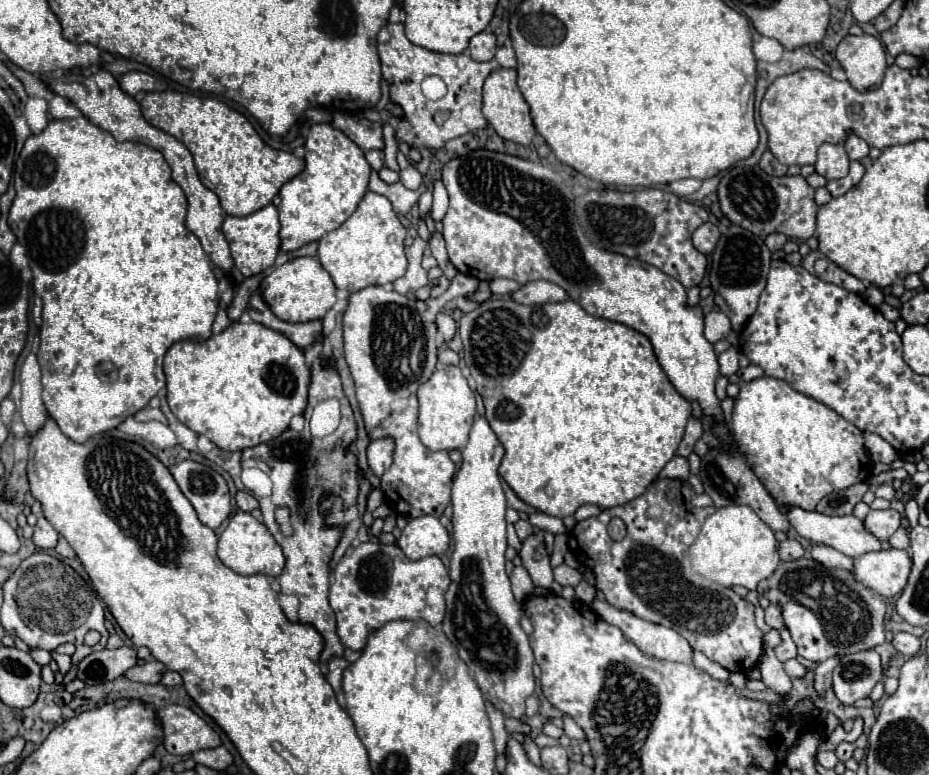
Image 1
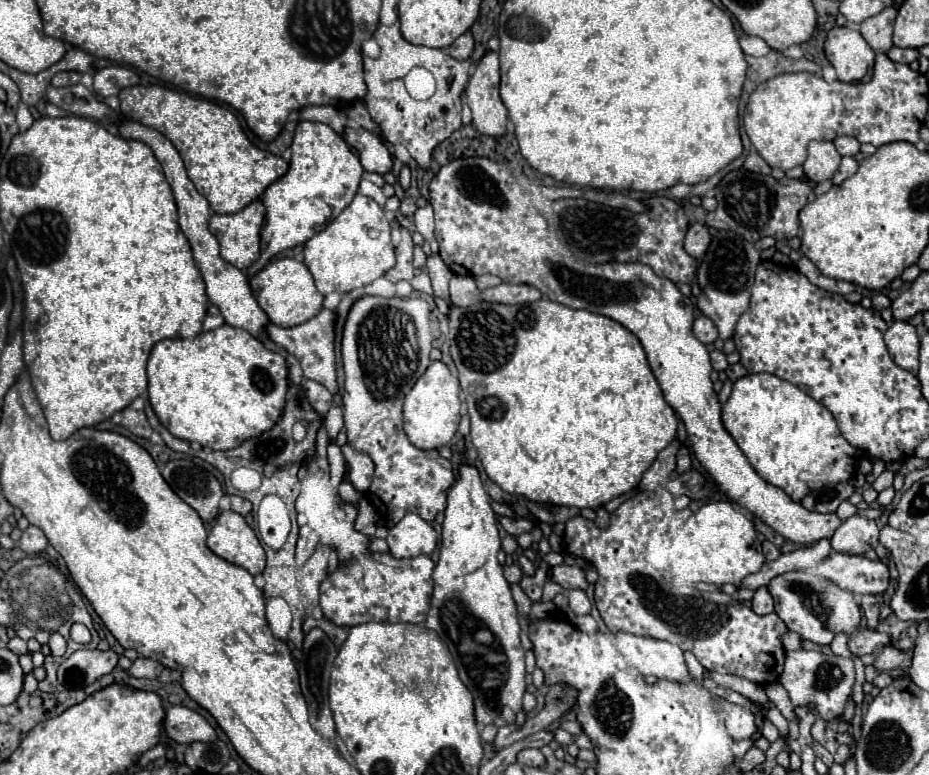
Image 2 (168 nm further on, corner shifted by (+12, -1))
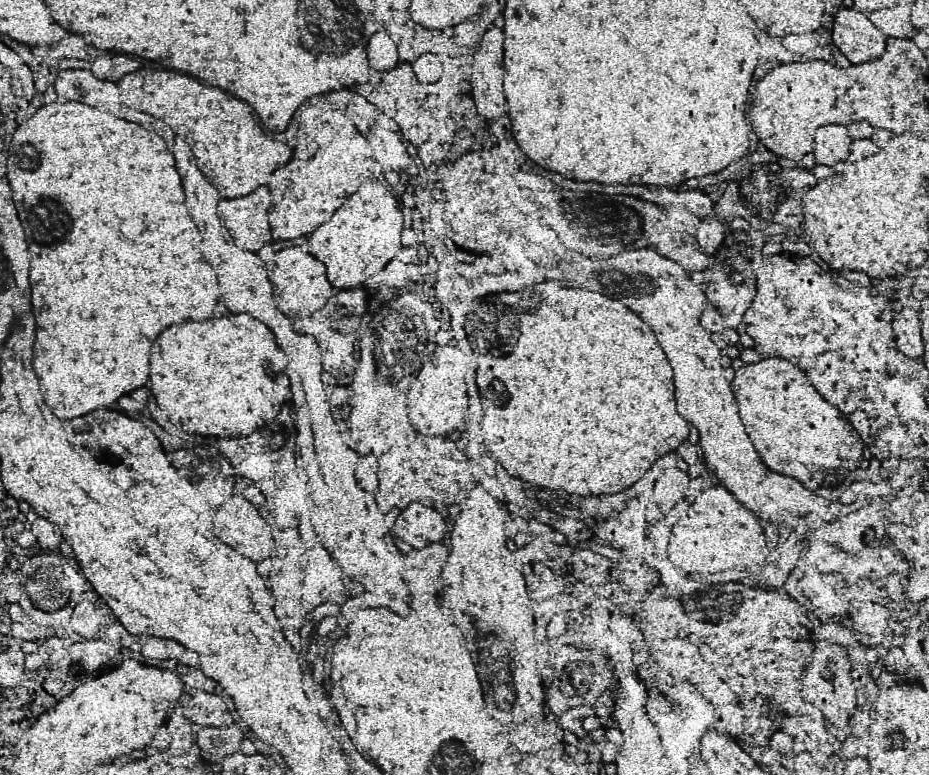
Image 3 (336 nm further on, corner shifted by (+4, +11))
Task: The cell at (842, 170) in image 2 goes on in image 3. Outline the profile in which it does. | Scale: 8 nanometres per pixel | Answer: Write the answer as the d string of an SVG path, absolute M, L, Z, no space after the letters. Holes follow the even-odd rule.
M874 137L872 139L856 139L850 145L850 157L846 159L846 163L856 163L856 161L860 161L864 157L874 155L876 151L878 151L878 147L876 147L876 139Z

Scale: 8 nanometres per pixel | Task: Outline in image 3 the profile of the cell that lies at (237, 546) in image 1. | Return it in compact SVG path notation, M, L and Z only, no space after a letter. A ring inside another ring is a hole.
M234 493L214 515L214 533L244 557L260 563L268 559L272 547L270 527L262 521L256 507L240 493Z

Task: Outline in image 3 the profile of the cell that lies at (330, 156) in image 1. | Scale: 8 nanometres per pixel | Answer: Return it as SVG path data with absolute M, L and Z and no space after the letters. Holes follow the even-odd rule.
M332 105L303 106L292 159L270 177L272 239L294 239L330 221L346 199L370 179L372 151L368 139Z

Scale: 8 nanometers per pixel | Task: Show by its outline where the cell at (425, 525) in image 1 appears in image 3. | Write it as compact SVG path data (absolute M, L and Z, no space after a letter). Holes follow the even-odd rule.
M422 503L410 507L398 517L394 531L414 549L424 549L428 543L438 541L446 533L446 521L440 513Z

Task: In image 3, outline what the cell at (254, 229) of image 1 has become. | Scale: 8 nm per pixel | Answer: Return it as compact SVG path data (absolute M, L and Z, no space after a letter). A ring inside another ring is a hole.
M262 185L246 197L220 199L218 203L226 231L236 239L236 243L242 243L252 253L272 241L268 225L270 201L270 189Z

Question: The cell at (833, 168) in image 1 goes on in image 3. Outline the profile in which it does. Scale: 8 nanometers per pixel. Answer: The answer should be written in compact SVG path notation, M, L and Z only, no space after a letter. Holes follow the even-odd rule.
M822 125L814 131L814 155L822 165L836 165L848 157L852 139L842 125Z

